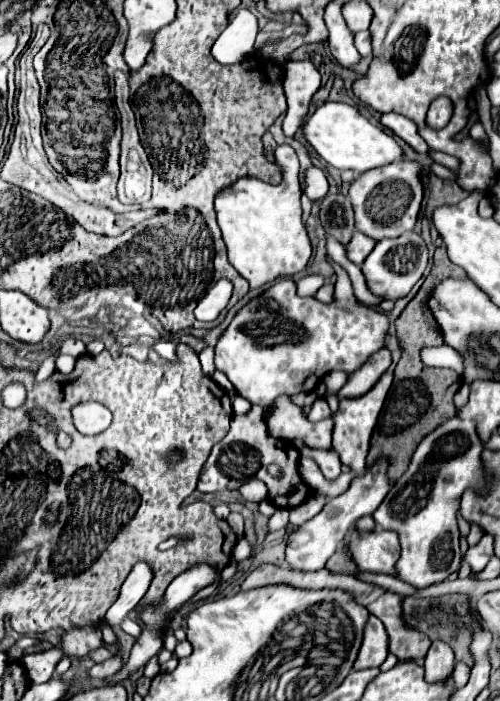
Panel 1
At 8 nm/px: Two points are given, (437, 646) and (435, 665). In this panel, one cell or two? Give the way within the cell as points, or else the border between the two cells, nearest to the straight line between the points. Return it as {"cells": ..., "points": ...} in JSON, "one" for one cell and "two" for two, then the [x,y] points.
{"cells":"one","points":[[439,656]]}

